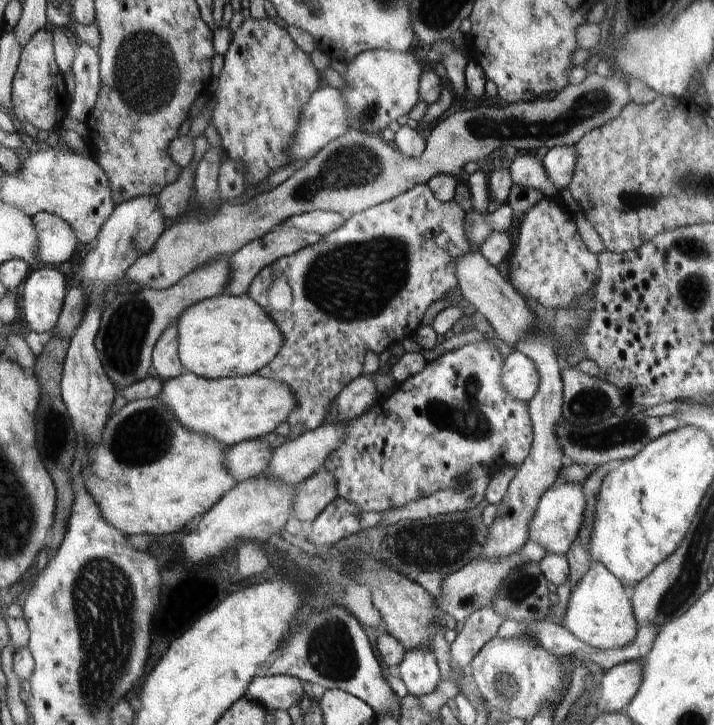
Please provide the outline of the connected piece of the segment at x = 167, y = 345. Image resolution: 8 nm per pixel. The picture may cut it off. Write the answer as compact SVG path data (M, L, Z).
M178 320L170 323L160 335L155 344L155 350L151 358L152 364L158 375L163 380L178 378L188 372L180 362L177 353L178 346Z

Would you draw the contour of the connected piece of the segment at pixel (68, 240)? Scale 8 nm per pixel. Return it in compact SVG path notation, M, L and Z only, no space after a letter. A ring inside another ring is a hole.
M39 212L32 218L37 232L37 260L46 264L68 262L79 242L70 225L47 212Z

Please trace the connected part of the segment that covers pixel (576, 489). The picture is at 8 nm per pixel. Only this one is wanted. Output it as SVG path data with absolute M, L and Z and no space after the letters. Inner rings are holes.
M566 480L554 484L539 500L529 528L529 540L541 544L548 553L565 554L582 526L586 501L582 484Z

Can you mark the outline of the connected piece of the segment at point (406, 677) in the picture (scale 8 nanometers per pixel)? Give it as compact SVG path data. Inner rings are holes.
M429 649L406 651L404 653L404 660L394 669L394 673L405 684L406 693L418 698L434 692L442 680L435 656Z

